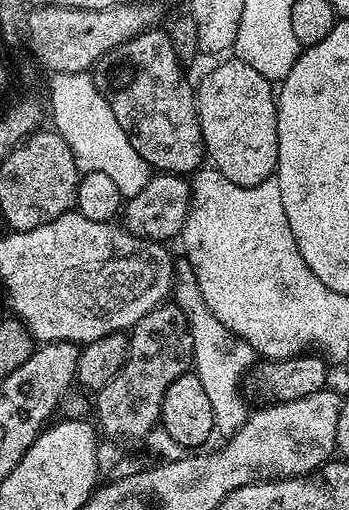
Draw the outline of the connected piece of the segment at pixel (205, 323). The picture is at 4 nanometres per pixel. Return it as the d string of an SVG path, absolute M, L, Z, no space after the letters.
M180 279L177 284L178 305L183 309L184 314L191 326L193 338L193 372L198 376L201 387L205 390L209 398L209 406L213 406L213 422L216 429L234 430L240 428L247 420L249 407L243 401L243 392L239 387L243 384L243 375L251 368L251 363L257 360L255 353L237 334L225 330L221 322L217 322L217 317L205 302L199 293L199 287L194 279Z

